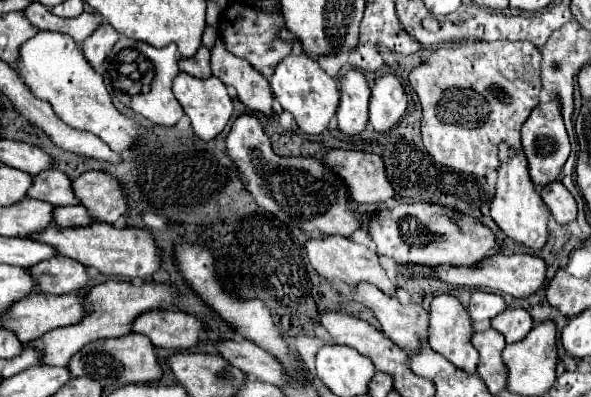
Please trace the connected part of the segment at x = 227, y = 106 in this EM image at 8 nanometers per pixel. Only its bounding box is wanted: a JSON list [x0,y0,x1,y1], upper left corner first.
[174,73,232,141]

